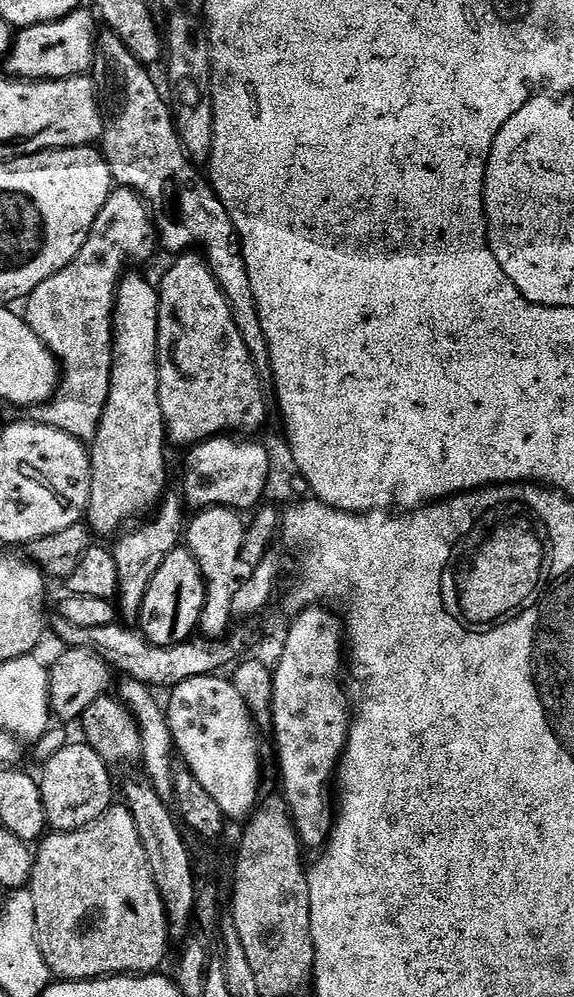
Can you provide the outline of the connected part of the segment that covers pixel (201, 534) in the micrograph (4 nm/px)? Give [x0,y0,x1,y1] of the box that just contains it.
[186,508,246,638]

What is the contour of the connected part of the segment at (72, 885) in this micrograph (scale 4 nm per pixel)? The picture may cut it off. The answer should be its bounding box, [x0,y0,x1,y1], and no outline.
[30,803,170,981]

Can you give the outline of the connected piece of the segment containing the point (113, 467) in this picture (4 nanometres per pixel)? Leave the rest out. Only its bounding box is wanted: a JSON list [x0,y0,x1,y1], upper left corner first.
[86,270,166,535]

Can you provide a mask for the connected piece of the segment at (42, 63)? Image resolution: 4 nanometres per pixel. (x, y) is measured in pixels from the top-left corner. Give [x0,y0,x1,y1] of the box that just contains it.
[6,6,98,80]

